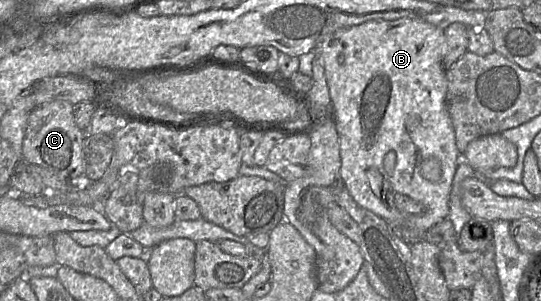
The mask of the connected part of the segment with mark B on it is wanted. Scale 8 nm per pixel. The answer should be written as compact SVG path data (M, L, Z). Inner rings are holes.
M420 18L369 20L358 25L341 28L327 36L321 43L321 54L332 102L332 116L339 136L340 172L345 188L357 204L372 211L387 223L391 223L396 228L400 239L409 245L424 240L425 232L428 229L447 218L454 176L462 161L461 152L456 146L455 132L447 106L447 70L443 65L445 49L445 30Z

